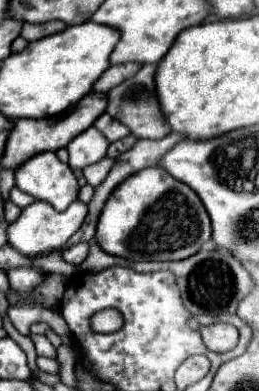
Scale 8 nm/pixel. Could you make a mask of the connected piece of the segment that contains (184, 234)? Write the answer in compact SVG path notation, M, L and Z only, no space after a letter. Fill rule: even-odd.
M153 166L131 174L107 198L95 234L99 246L131 262L183 260L211 240L211 222L201 198L165 168Z

